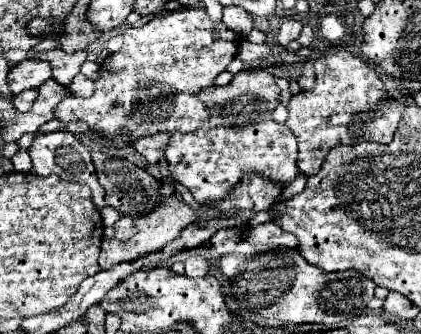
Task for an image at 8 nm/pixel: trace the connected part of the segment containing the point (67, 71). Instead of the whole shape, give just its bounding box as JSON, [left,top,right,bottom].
[38,49,86,87]

